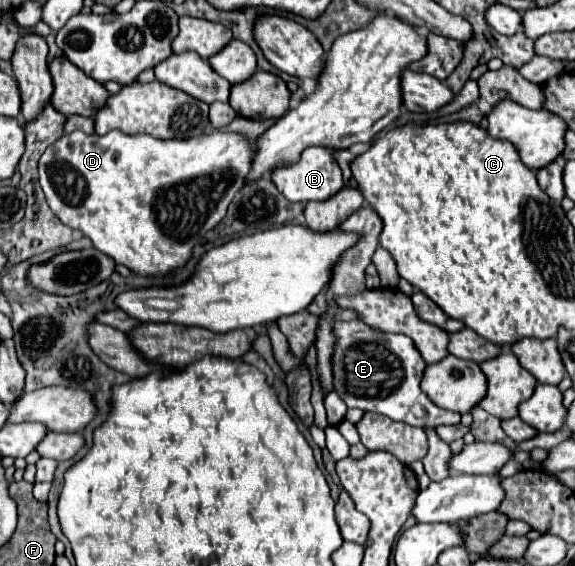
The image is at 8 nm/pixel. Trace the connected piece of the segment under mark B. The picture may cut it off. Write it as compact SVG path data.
M310 146L302 152L298 162L292 164L284 164L272 170L272 182L276 184L278 192L284 194L284 198L288 198L290 202L310 202L310 200L328 200L330 196L334 196L342 186L342 172L340 166L336 164L334 156L330 150L322 148L322 146Z

